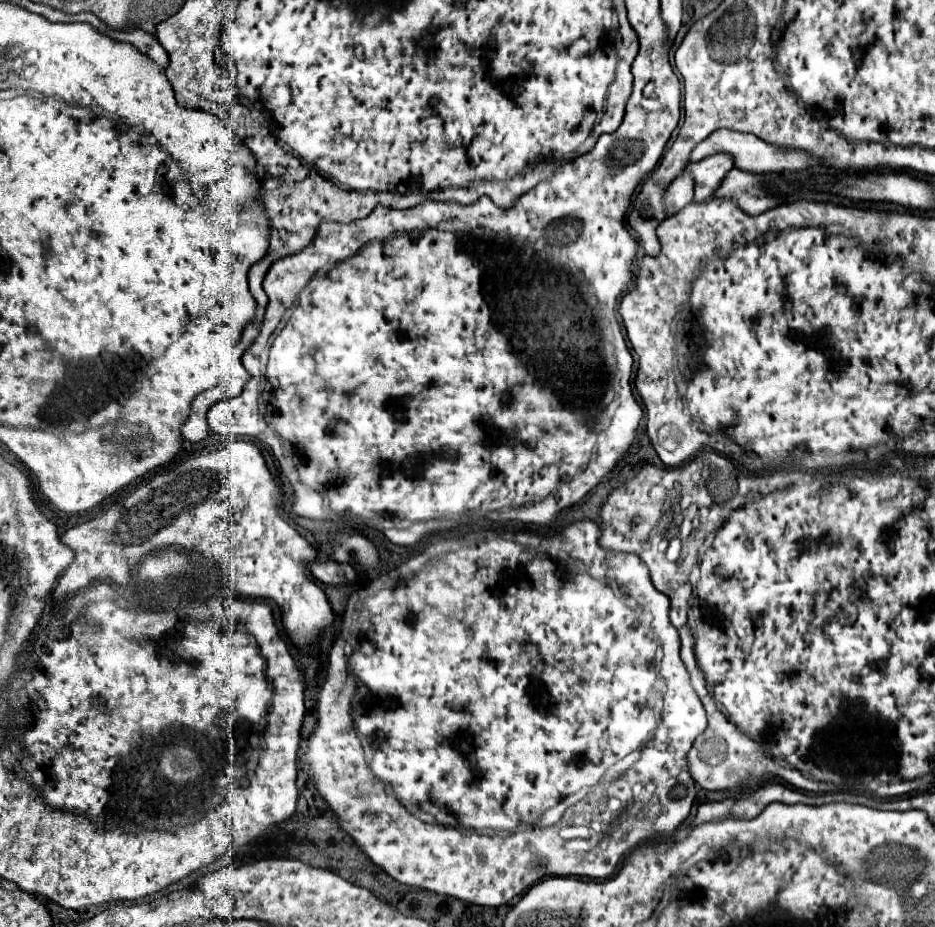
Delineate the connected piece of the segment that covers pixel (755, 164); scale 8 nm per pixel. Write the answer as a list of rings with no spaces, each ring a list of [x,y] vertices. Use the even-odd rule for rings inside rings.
[[[717,130],[707,140],[697,144],[697,148],[691,154],[691,162],[699,162],[707,156],[727,152],[735,158],[735,166],[741,170],[753,170],[753,172],[783,172],[783,170],[803,170],[821,162],[815,162],[809,154],[803,154],[803,150],[779,150],[779,146],[771,146],[771,142],[763,142],[761,138],[755,138],[747,132],[733,132],[733,130]]]

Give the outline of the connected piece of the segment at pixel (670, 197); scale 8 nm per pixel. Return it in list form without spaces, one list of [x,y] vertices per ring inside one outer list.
[[[681,174],[677,180],[673,180],[673,184],[665,194],[667,216],[677,214],[681,208],[685,208],[693,200],[693,186],[695,184],[691,182],[691,174]]]

